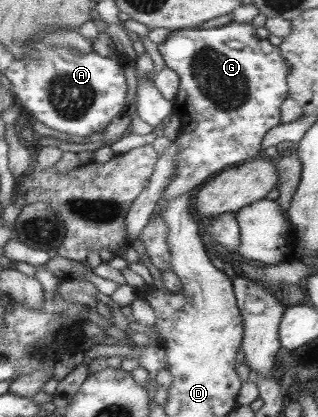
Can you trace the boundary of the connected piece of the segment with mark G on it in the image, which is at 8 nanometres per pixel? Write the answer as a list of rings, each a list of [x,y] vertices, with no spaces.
[[[228,22],[226,25],[223,26],[219,26],[219,27],[212,27],[212,28],[207,28],[207,29],[197,29],[197,28],[190,28],[190,29],[178,29],[178,30],[171,30],[169,32],[169,34],[166,36],[166,39],[162,40],[162,43],[158,43],[157,45],[157,49],[162,57],[162,59],[164,60],[164,63],[166,65],[167,69],[170,69],[171,71],[174,71],[175,75],[179,78],[179,85],[178,85],[178,91],[176,93],[175,99],[173,100],[173,107],[171,108],[171,112],[172,114],[181,122],[181,131],[179,132],[179,135],[175,138],[175,145],[177,145],[177,147],[179,147],[179,153],[175,156],[174,159],[174,173],[172,173],[172,175],[170,175],[170,183],[166,183],[166,189],[164,189],[164,191],[162,191],[162,197],[160,197],[160,199],[163,199],[163,208],[160,211],[160,214],[155,218],[155,219],[150,219],[149,223],[142,227],[142,231],[140,231],[138,238],[140,239],[140,241],[142,242],[142,244],[145,247],[145,253],[143,255],[143,257],[141,259],[138,259],[137,261],[140,263],[143,263],[143,260],[148,260],[150,263],[152,263],[152,265],[154,265],[154,267],[156,267],[156,269],[158,269],[159,271],[162,270],[172,270],[172,267],[170,267],[170,251],[168,251],[168,245],[166,243],[166,234],[168,234],[168,227],[164,226],[163,223],[163,218],[161,217],[161,213],[163,213],[163,209],[165,208],[165,205],[167,205],[167,201],[169,201],[170,198],[174,198],[174,196],[178,196],[178,194],[184,194],[184,192],[189,192],[193,187],[196,187],[197,185],[200,185],[200,183],[204,183],[204,181],[206,181],[206,179],[208,179],[208,177],[210,177],[210,175],[214,175],[214,173],[218,174],[219,172],[221,172],[222,170],[228,168],[228,167],[233,167],[236,165],[239,165],[241,162],[246,161],[246,160],[250,160],[250,159],[254,159],[255,157],[260,155],[261,150],[261,142],[262,139],[264,138],[264,135],[266,135],[266,133],[269,131],[269,129],[272,129],[272,127],[276,127],[276,125],[280,124],[280,105],[282,105],[282,101],[284,101],[284,99],[287,99],[287,86],[286,86],[286,75],[287,72],[289,71],[289,67],[286,65],[286,60],[284,60],[284,58],[282,58],[282,56],[280,55],[280,50],[278,50],[278,46],[273,46],[272,44],[270,44],[270,42],[268,42],[268,40],[265,39],[260,39],[256,36],[255,32],[254,32],[254,27],[252,27],[252,24],[249,23],[236,23],[236,22]]]

